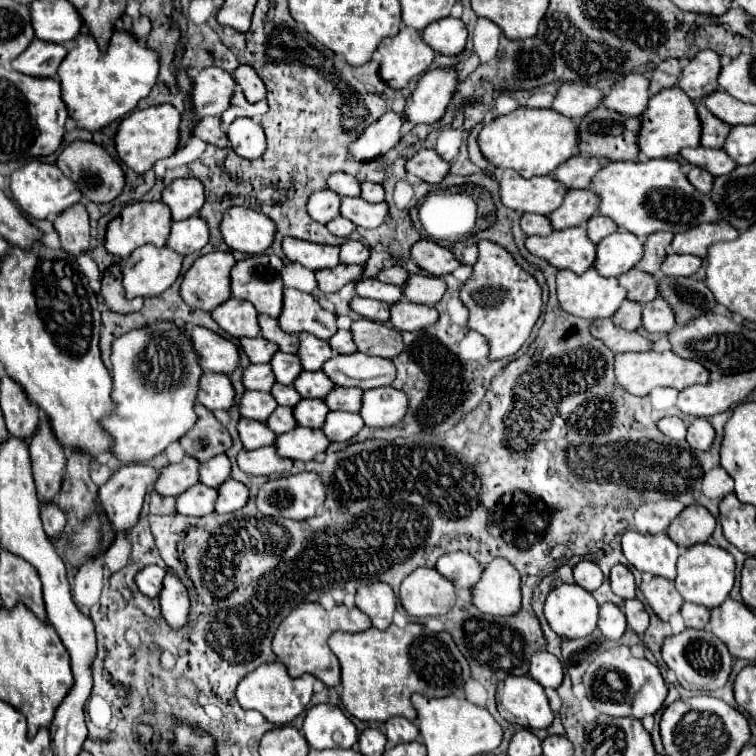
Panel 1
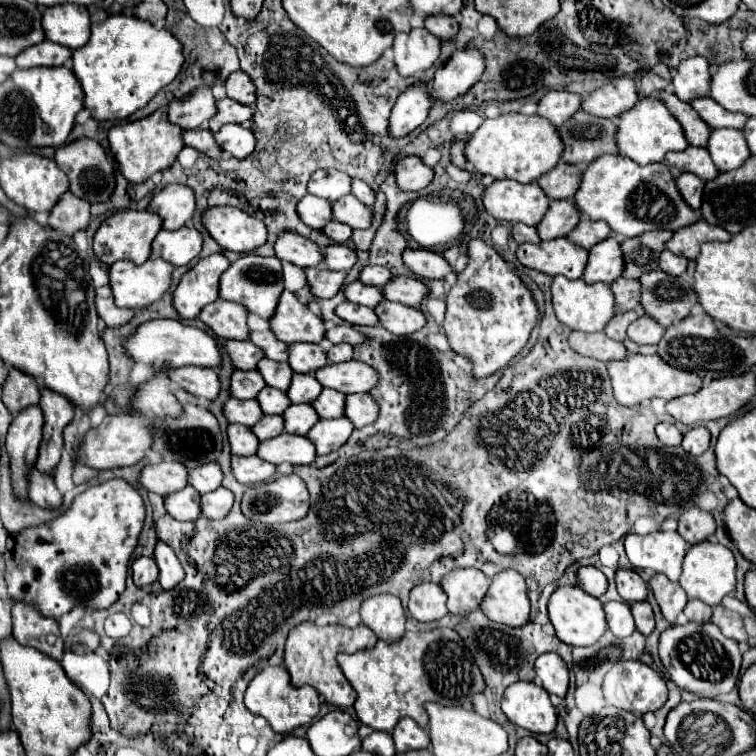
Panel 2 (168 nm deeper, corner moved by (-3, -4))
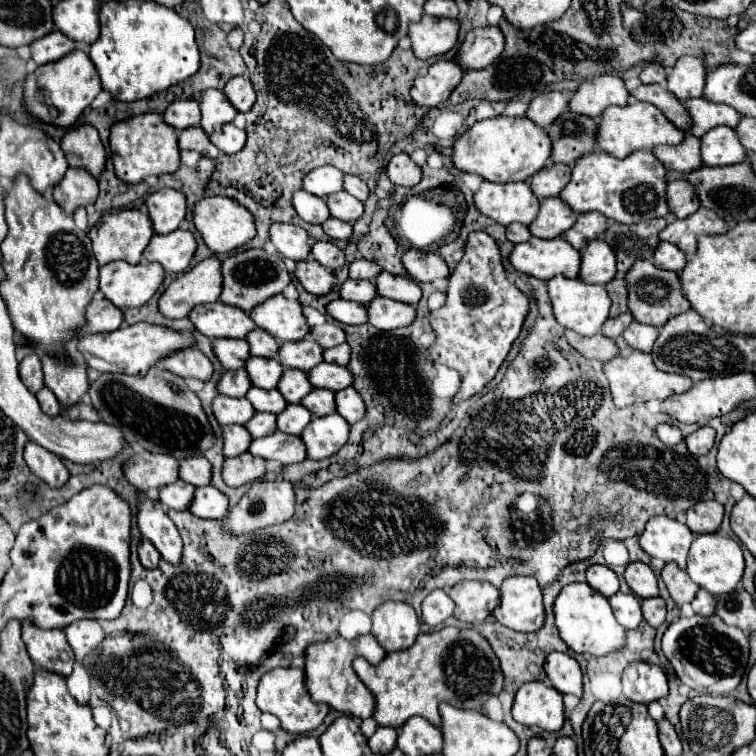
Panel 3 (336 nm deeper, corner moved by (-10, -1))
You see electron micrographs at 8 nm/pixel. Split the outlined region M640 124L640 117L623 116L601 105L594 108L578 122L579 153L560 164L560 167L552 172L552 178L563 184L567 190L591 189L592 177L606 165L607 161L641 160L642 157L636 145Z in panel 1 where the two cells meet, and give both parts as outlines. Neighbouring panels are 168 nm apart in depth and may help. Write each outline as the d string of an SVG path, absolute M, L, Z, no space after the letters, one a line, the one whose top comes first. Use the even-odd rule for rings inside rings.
M600 105L588 112L587 116L581 117L581 121L578 122L579 153L607 161L641 160L642 157L636 145L640 124L640 117L623 116Z
M576 153L552 172L552 178L563 184L567 190L591 189L592 177L598 173L607 160Z

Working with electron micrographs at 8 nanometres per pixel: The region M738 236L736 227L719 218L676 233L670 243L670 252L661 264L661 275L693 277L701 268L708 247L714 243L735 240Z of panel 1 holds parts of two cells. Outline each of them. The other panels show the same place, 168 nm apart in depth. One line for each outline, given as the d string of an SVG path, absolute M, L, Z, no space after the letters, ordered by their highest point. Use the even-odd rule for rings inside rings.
M717 219L698 224L685 232L676 233L670 243L669 251L673 254L691 254L705 259L708 247L722 241L732 241L739 236L739 231L725 220Z
M669 252L661 264L661 275L674 277L693 277L703 260L691 254L673 254Z

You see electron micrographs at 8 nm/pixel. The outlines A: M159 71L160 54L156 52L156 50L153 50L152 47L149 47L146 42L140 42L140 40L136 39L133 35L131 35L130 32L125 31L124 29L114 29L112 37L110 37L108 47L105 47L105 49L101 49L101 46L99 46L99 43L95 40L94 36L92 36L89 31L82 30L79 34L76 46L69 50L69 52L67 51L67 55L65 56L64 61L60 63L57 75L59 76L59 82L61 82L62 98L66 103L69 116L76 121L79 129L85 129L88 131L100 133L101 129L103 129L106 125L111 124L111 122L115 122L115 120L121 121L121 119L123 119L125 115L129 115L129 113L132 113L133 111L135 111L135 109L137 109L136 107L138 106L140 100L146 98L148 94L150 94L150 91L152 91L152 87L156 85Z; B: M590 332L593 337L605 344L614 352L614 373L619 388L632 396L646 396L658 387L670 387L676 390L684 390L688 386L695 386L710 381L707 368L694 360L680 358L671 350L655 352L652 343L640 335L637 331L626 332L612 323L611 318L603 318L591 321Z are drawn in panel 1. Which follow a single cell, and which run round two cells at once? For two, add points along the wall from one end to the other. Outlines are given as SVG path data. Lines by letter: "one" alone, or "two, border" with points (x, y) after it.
A: one
B: two, border (650, 349), (637, 352), (618, 352), (615, 355)

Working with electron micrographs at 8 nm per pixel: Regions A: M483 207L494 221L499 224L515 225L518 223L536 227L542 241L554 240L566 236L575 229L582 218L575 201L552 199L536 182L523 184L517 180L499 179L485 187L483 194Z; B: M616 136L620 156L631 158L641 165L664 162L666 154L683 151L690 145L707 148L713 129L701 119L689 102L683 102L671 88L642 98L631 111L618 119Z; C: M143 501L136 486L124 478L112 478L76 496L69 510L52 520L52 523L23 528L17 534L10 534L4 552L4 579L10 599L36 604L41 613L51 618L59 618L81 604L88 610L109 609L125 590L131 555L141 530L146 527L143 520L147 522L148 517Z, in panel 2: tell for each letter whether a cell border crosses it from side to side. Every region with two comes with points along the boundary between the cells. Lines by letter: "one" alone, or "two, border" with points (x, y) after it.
A: two, border (552, 199), (546, 214), (536, 227)
B: two, border (655, 96), (664, 103), (678, 120), (682, 126), (684, 136), (690, 144)
C: one

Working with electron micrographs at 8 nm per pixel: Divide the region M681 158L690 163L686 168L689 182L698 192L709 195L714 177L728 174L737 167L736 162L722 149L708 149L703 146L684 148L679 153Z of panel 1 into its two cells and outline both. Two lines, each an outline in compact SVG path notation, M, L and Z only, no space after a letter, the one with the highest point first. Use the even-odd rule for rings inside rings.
M697 146L697 148L684 148L679 155L689 162L691 167L703 168L715 177L728 174L737 167L736 162L732 161L728 153L722 149Z
M688 167L686 173L689 182L698 192L709 195L712 190L714 177L710 172L700 167Z

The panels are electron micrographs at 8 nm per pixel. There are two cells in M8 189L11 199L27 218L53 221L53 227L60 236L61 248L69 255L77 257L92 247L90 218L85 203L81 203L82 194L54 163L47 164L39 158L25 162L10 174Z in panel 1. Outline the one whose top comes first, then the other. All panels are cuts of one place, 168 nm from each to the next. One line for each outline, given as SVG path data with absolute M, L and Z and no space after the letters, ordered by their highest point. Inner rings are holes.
M39 158L31 159L10 174L8 189L11 199L30 219L47 219L53 221L73 204L81 203L82 194L72 180L64 176L54 163L41 162Z
M76 203L53 219L53 227L60 236L61 248L75 257L92 247L90 218L86 210L85 203Z

